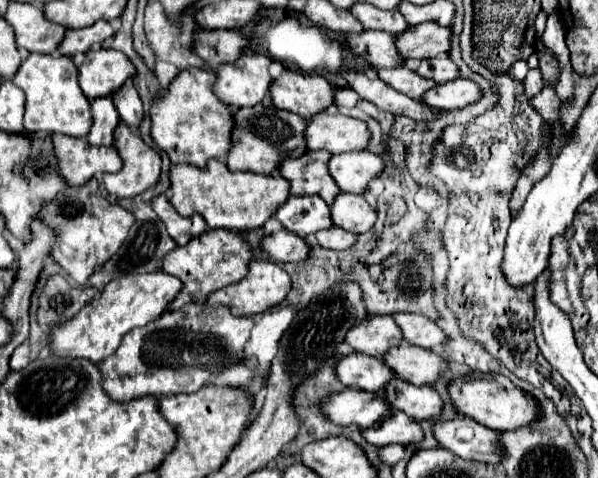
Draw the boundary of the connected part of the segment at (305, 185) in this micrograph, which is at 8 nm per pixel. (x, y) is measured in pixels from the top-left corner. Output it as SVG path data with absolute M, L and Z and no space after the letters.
M306 151L302 157L284 159L280 163L280 175L290 181L292 193L320 195L328 205L340 193L336 181L328 171L328 151Z

